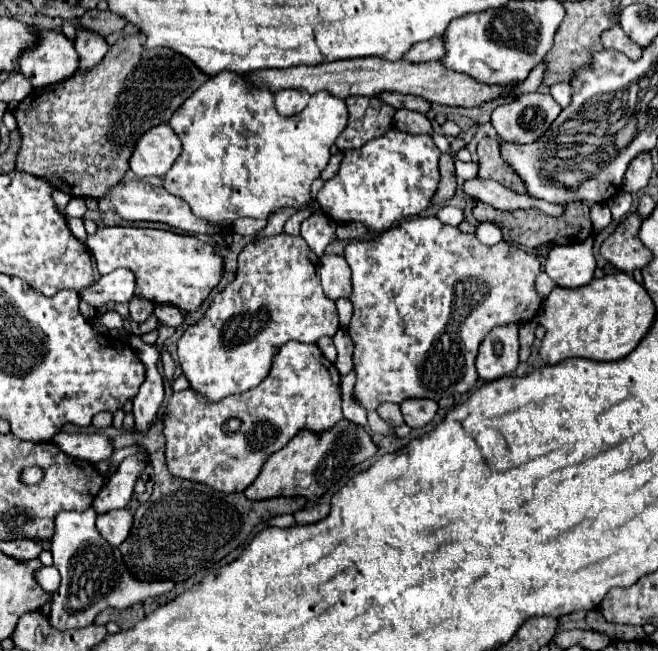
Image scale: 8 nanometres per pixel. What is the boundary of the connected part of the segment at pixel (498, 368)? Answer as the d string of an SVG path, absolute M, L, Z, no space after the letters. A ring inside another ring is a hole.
M517 324L493 328L483 340L477 356L477 374L483 382L491 382L513 374L519 364Z

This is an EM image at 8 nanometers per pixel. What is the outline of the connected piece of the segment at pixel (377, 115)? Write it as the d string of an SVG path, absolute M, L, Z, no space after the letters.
M351 96L345 102L349 108L349 124L335 142L341 152L361 148L365 142L383 136L393 126L393 106L365 96Z

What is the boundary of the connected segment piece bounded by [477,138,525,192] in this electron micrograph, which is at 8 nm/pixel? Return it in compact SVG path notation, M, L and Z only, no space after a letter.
M483 138L477 146L477 156L479 156L479 176L481 178L491 178L501 182L507 188L513 190L525 190L523 180L503 162L499 154L499 142L491 138Z

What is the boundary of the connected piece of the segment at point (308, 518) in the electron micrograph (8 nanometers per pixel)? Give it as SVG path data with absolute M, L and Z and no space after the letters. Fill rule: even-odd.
M321 504L321 506L315 506L311 510L301 510L293 518L295 518L297 524L305 526L305 524L315 524L315 522L323 520L327 516L327 512L329 512L329 506L327 504Z

